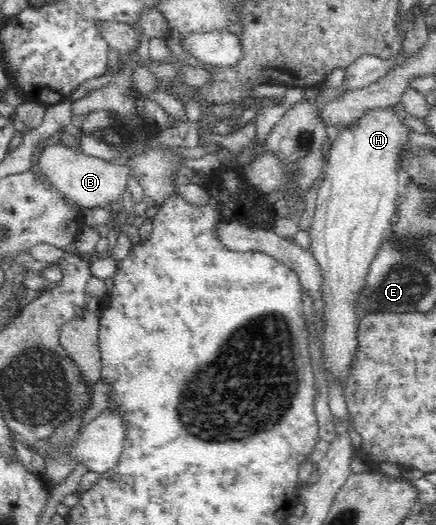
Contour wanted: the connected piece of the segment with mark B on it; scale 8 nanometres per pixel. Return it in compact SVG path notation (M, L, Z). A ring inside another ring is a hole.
M66 138L60 144L49 145L40 154L38 167L42 176L46 177L55 190L69 197L81 208L106 208L119 197L125 197L129 193L127 185L131 176L127 166L122 167L122 165L83 154L72 140Z

